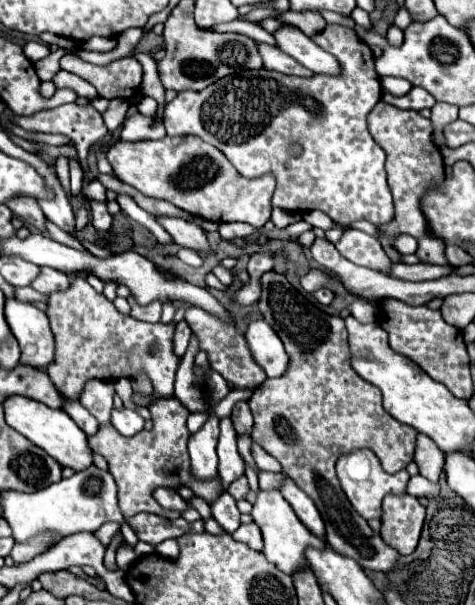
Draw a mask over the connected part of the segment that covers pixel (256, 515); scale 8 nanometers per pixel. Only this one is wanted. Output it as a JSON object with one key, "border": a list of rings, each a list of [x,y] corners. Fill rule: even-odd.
{"border":[[[261,491],[257,495],[257,501],[253,505],[253,511],[251,511],[255,523],[261,527],[261,533],[263,533],[263,541],[265,541],[265,547],[263,547],[263,553],[265,557],[279,565],[281,571],[285,571],[287,575],[293,575],[293,573],[299,573],[301,569],[311,569],[309,567],[309,561],[305,559],[305,551],[309,547],[315,547],[315,549],[325,549],[327,547],[327,541],[325,539],[319,539],[315,537],[295,515],[295,511],[291,509],[291,505],[283,499],[283,495],[279,491]]]}

